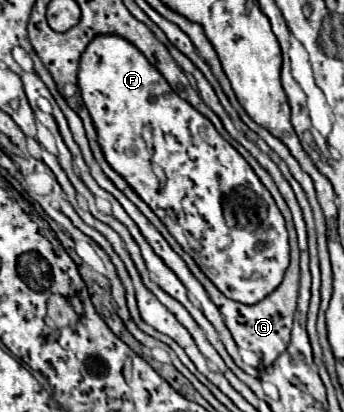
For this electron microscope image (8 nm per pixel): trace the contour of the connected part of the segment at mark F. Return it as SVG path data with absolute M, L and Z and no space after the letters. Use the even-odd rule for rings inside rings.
M100 34L86 46L84 54L80 56L78 88L92 116L98 144L106 156L106 162L152 208L152 212L162 220L162 224L176 238L176 242L194 256L200 270L212 280L212 284L230 300L248 306L258 304L260 300L264 300L264 296L272 294L280 286L290 262L290 246L284 218L272 194L258 180L258 176L238 154L238 150L232 148L216 132L212 122L200 112L196 112L196 108L192 108L188 102L184 102L134 44L116 34ZM144 126L152 128L152 146L142 140ZM152 162L156 162L158 166L166 166L166 186L162 192L158 178L152 172ZM188 238L194 238L200 244L198 254L190 250Z

